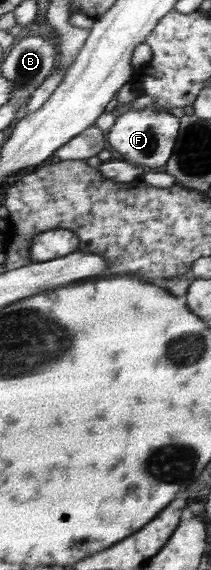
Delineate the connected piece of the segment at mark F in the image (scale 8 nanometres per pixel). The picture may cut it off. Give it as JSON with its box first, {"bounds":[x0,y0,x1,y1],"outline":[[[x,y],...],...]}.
{"bounds":[107,109,180,172],"outline":[[[142,109],[121,114],[115,124],[107,131],[107,137],[111,137],[109,149],[117,153],[118,158],[127,159],[135,165],[145,167],[145,171],[153,172],[162,169],[175,147],[175,140],[179,135],[180,121],[175,115],[163,111],[151,111]]]}

